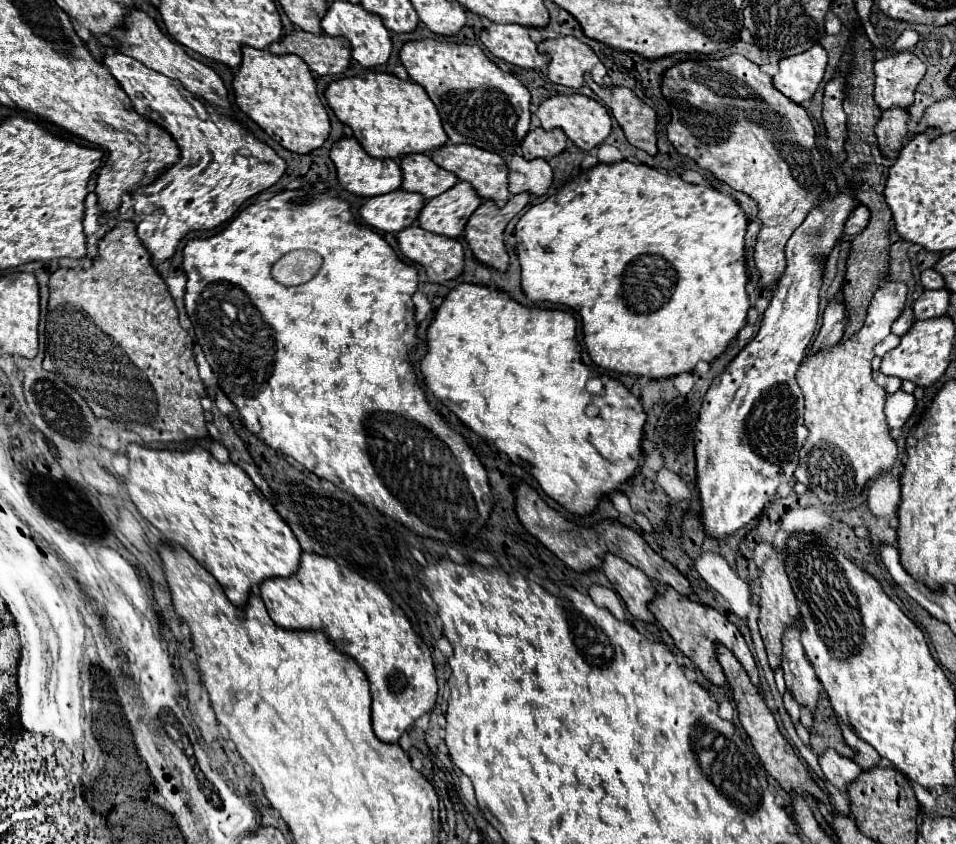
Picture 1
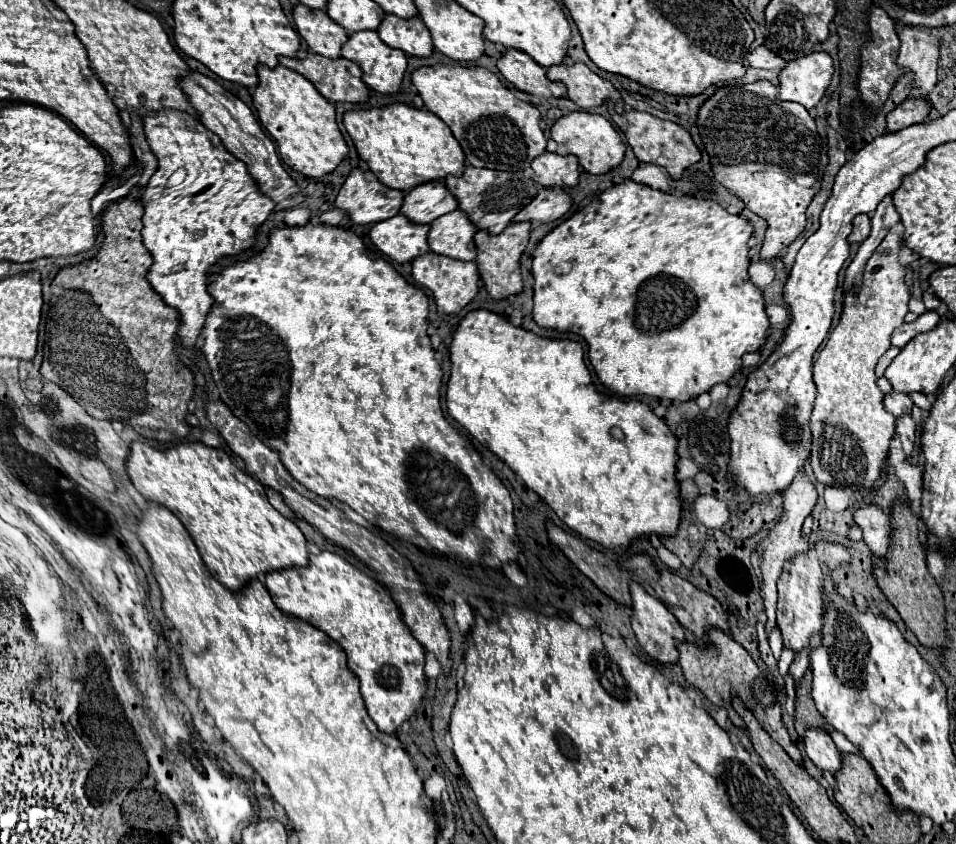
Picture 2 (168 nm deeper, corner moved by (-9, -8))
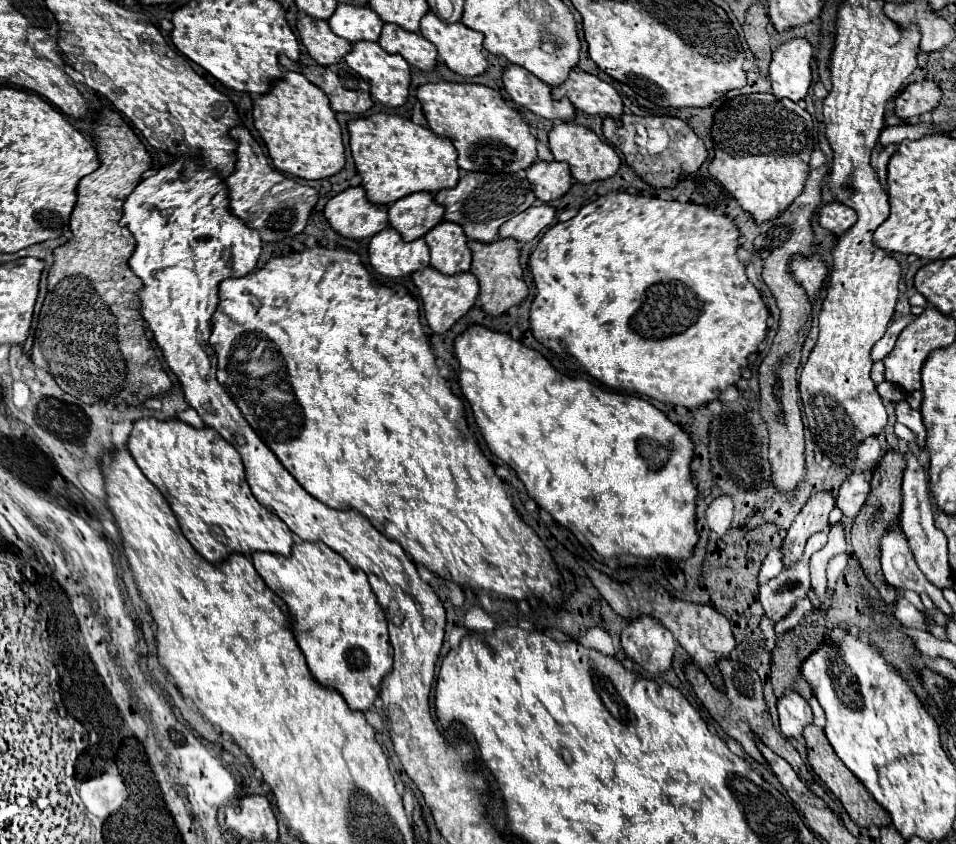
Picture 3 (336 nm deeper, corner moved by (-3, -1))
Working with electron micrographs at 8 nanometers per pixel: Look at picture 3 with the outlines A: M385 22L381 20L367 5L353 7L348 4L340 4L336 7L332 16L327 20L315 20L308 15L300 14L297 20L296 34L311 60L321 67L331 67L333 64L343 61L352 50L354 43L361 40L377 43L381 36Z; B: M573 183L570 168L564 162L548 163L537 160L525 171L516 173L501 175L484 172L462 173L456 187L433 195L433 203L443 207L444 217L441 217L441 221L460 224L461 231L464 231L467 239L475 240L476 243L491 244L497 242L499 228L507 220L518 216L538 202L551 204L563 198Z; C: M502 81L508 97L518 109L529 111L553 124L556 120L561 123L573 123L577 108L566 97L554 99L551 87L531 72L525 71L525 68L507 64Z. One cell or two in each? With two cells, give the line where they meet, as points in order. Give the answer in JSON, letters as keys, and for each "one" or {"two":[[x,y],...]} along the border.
{"A":{"two":[[327,21],[326,23],[329,27],[351,45]]},"B":{"two":[[525,170],[525,177],[537,202]]},"C":"one"}

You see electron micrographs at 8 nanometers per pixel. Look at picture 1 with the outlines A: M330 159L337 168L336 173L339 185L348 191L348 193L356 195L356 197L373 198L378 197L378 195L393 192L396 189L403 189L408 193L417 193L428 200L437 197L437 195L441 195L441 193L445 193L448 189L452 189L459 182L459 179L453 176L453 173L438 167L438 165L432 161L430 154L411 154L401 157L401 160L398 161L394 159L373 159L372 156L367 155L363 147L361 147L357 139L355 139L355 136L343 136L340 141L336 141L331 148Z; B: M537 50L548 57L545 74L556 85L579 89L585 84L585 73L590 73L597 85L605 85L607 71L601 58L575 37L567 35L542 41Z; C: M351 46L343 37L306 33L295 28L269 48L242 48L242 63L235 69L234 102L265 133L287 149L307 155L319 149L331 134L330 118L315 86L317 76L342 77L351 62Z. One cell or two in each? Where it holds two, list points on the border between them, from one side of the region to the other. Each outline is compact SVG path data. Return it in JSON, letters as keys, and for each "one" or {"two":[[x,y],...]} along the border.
{"A":{"two":[[397,161],[402,177],[400,188]]},"B":"one","C":{"two":[[267,50],[275,54],[295,54],[316,76]]}}

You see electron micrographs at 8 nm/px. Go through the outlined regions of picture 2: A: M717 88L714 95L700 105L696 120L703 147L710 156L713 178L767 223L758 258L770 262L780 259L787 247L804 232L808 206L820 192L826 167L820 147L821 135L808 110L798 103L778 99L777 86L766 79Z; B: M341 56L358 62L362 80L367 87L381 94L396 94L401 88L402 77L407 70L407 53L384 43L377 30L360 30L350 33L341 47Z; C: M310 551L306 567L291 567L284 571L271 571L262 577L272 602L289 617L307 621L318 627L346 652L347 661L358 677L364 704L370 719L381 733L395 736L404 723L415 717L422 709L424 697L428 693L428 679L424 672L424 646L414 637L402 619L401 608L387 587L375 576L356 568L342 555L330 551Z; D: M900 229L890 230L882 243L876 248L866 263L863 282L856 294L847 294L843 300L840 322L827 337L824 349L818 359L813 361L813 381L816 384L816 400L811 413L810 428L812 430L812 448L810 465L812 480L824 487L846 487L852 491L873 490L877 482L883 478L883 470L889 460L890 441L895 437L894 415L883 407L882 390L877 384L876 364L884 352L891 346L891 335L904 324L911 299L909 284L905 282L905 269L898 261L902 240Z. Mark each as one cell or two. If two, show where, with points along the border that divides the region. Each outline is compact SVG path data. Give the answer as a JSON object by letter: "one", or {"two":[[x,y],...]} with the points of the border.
{"A":"one","B":"one","C":"one","D":"one"}

